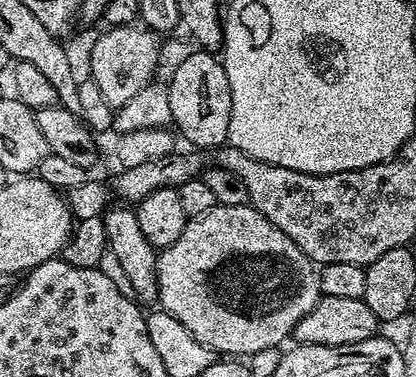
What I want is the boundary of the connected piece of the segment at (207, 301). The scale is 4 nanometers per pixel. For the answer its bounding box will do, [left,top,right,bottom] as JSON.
[158,203,324,359]

